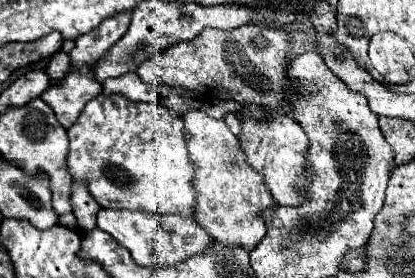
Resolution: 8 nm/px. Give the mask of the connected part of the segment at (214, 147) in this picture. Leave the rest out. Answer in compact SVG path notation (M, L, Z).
M200 110L184 114L184 126L188 134L188 152L196 164L196 214L194 218L214 240L222 246L238 246L244 250L254 250L256 244L266 236L266 224L262 212L266 208L280 206L270 190L266 188L264 178L248 164L240 140L230 132L224 120L214 120Z

